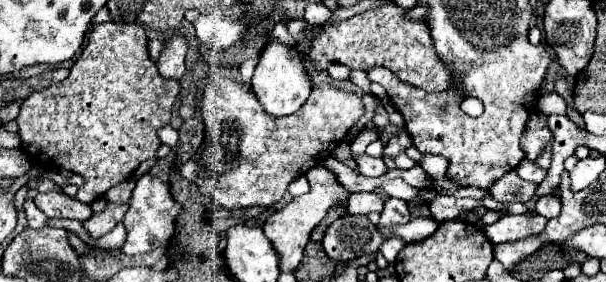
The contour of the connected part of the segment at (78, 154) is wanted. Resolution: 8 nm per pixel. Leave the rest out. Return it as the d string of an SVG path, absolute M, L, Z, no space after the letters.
M110 21L92 25L82 55L70 69L70 75L56 85L34 91L22 103L22 109L16 117L22 149L36 167L44 171L66 169L70 173L78 173L84 179L76 195L76 199L82 203L92 203L104 197L110 187L130 179L136 167L142 161L152 159L160 147L156 131L168 125L172 107L180 95L180 85L176 79L166 79L158 73L146 51L146 45L146 33L136 23Z

